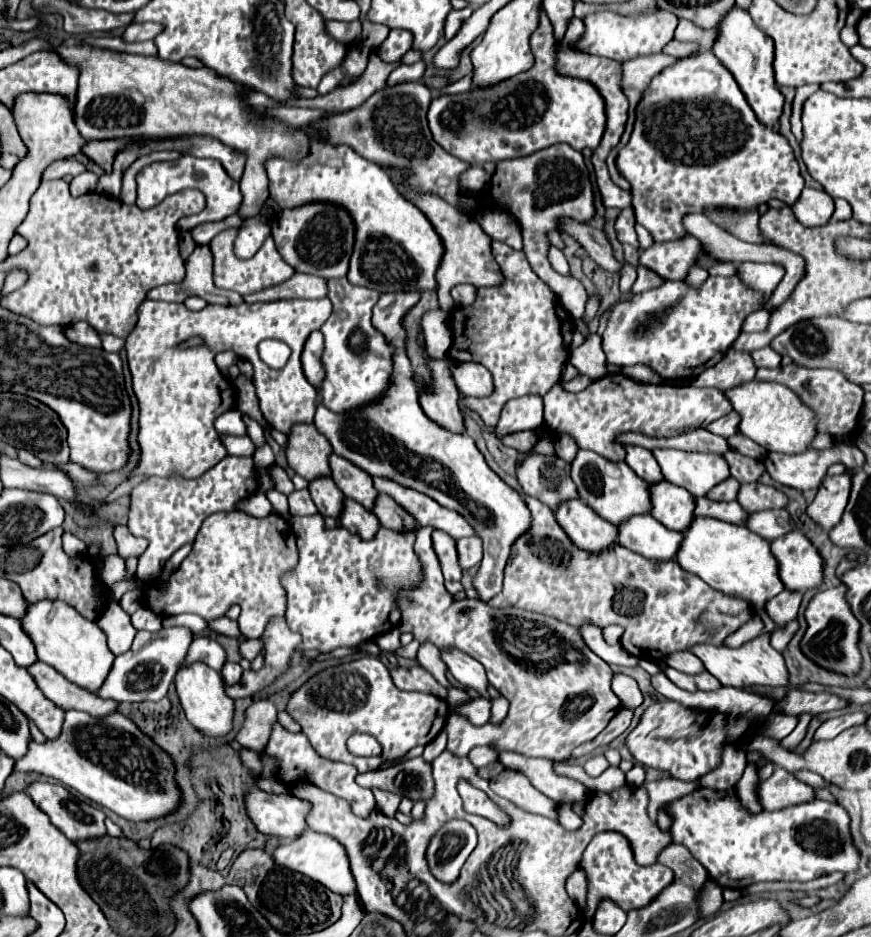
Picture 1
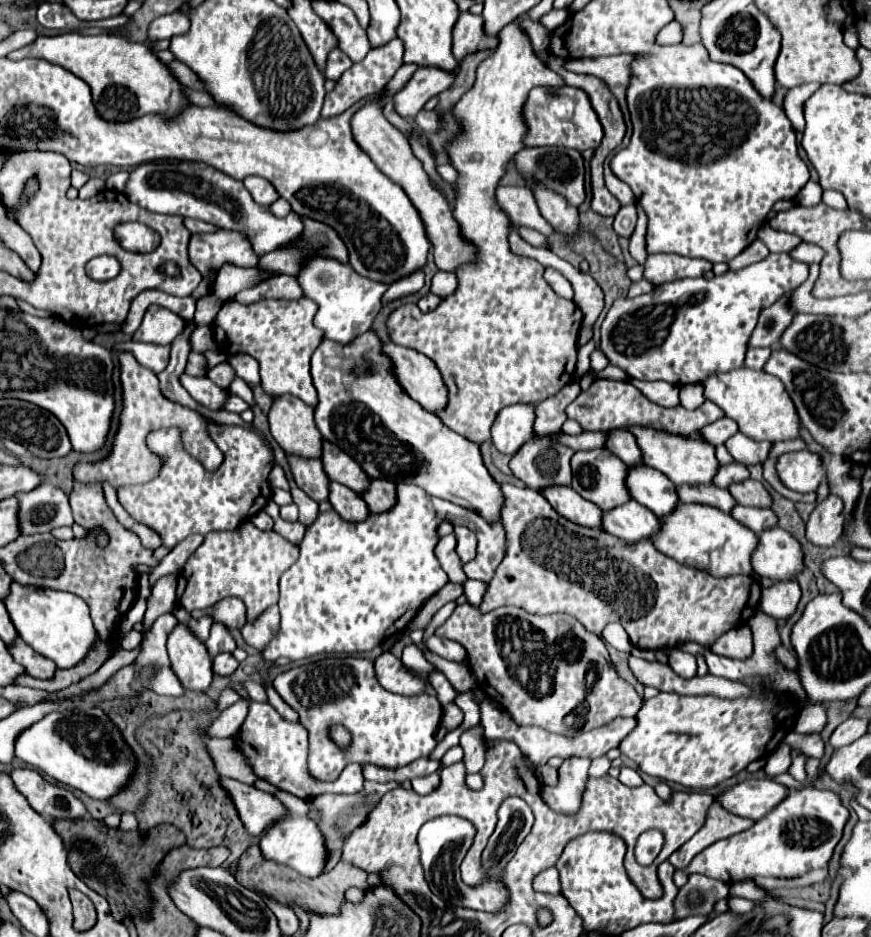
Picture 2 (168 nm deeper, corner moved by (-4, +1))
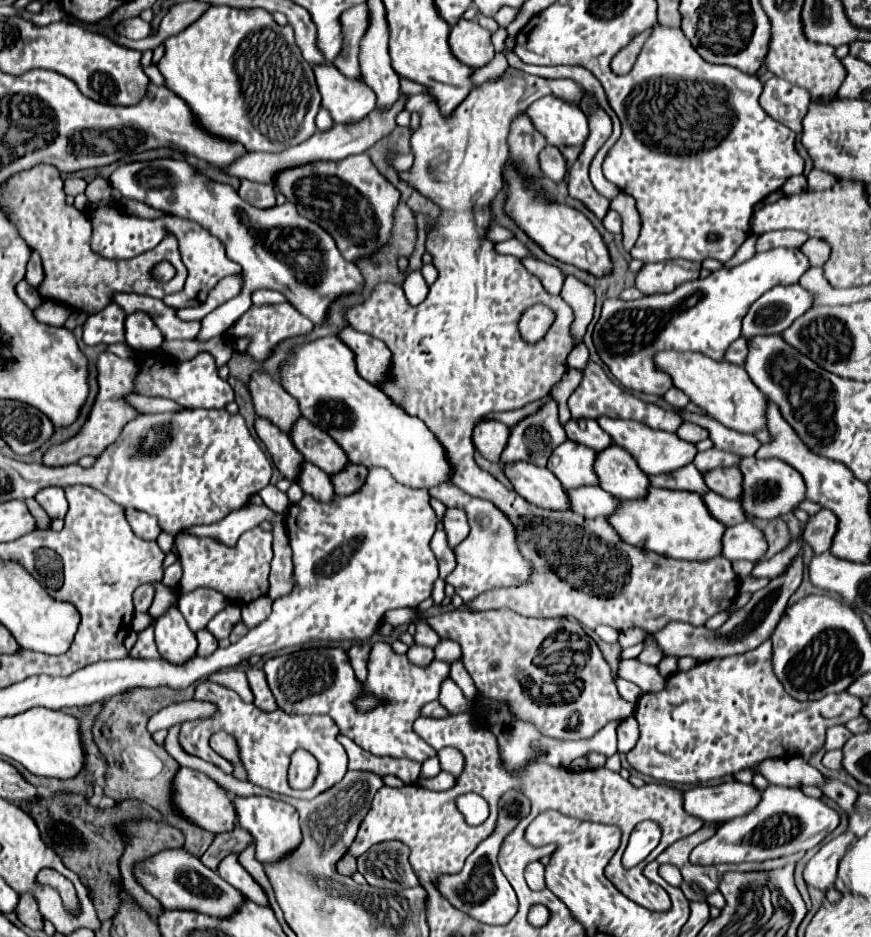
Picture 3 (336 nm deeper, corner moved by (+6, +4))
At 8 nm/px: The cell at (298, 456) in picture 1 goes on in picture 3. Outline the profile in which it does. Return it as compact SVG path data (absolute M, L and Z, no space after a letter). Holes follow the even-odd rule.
M253 372L249 378L249 392L255 412L269 418L277 428L289 432L295 420L301 416L299 404L283 390L283 386L265 372Z

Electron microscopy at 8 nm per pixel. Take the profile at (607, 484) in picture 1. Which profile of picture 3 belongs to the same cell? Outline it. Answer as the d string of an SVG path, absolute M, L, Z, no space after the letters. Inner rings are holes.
M565 440L549 456L547 468L559 478L559 482L565 490L571 490L571 488L587 486L587 484L599 484L595 480L595 472L591 468L593 462L595 462L593 448Z

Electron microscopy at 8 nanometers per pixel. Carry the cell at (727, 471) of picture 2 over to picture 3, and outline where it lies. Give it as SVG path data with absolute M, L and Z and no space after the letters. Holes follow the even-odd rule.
M709 448L705 452L697 452L693 464L705 472L705 470L713 470L713 468L719 468L719 466L733 466L739 462L739 456L735 454L729 454L729 452L721 452L717 448Z

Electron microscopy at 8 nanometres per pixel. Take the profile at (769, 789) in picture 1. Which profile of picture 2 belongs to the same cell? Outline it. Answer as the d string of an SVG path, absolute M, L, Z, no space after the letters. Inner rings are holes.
M753 777L719 795L719 801L731 813L759 821L771 809L775 809L789 795L789 791L791 791L789 787L777 783L775 779Z

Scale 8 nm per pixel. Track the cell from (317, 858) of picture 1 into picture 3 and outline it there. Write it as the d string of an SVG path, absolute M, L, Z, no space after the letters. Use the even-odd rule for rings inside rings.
M235 796L233 806L237 812L237 822L241 828L251 832L257 842L257 860L259 862L275 862L285 856L285 852L295 850L299 846L299 814L297 810L281 800L273 800L269 796Z

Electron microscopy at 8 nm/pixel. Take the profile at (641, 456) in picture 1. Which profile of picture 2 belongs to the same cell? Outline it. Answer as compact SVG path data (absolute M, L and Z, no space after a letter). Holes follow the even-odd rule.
M615 429L615 431L611 431L605 447L609 451L613 451L629 467L637 467L637 465L643 463L643 457L641 457L641 449L637 445L637 439L627 429Z

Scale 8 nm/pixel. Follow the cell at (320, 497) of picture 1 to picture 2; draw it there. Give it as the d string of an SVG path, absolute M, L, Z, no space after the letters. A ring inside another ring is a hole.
M289 455L289 463L299 489L303 489L317 503L329 499L331 479L325 475L319 459L301 459L301 457Z

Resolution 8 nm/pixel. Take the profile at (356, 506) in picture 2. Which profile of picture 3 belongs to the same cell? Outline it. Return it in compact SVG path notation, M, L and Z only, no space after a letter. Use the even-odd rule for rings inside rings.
M303 462L303 466L299 468L297 484L301 486L301 490L305 494L311 494L319 502L327 502L335 496L329 476L321 468L315 468L315 464L311 464L311 462Z

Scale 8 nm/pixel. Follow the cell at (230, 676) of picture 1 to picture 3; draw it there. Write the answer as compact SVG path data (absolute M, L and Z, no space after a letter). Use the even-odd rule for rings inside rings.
M205 628L199 630L197 640L199 640L199 648L197 648L199 656L211 656L217 650L217 640L209 630L205 630Z

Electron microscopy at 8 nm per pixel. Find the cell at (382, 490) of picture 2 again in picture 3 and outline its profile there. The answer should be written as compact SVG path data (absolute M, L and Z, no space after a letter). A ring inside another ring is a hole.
M347 462L347 466L341 472L331 476L331 484L335 488L335 494L345 496L345 494L355 492L357 488L361 488L361 484L365 480L365 474L367 474L367 468L363 468L361 464Z

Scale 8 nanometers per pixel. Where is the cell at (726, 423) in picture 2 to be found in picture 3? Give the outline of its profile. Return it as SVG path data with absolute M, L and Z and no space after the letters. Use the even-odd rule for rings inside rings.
M683 422L675 434L677 434L681 440L691 442L691 444L697 444L697 442L709 438L709 432L707 432L705 428L701 428L701 426L693 424L693 422Z

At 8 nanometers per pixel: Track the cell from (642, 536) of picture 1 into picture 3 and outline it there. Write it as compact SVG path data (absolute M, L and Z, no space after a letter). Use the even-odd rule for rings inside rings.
M583 486L567 490L567 498L569 508L583 518L595 518L595 516L607 518L617 504L617 498L603 492L599 486Z

